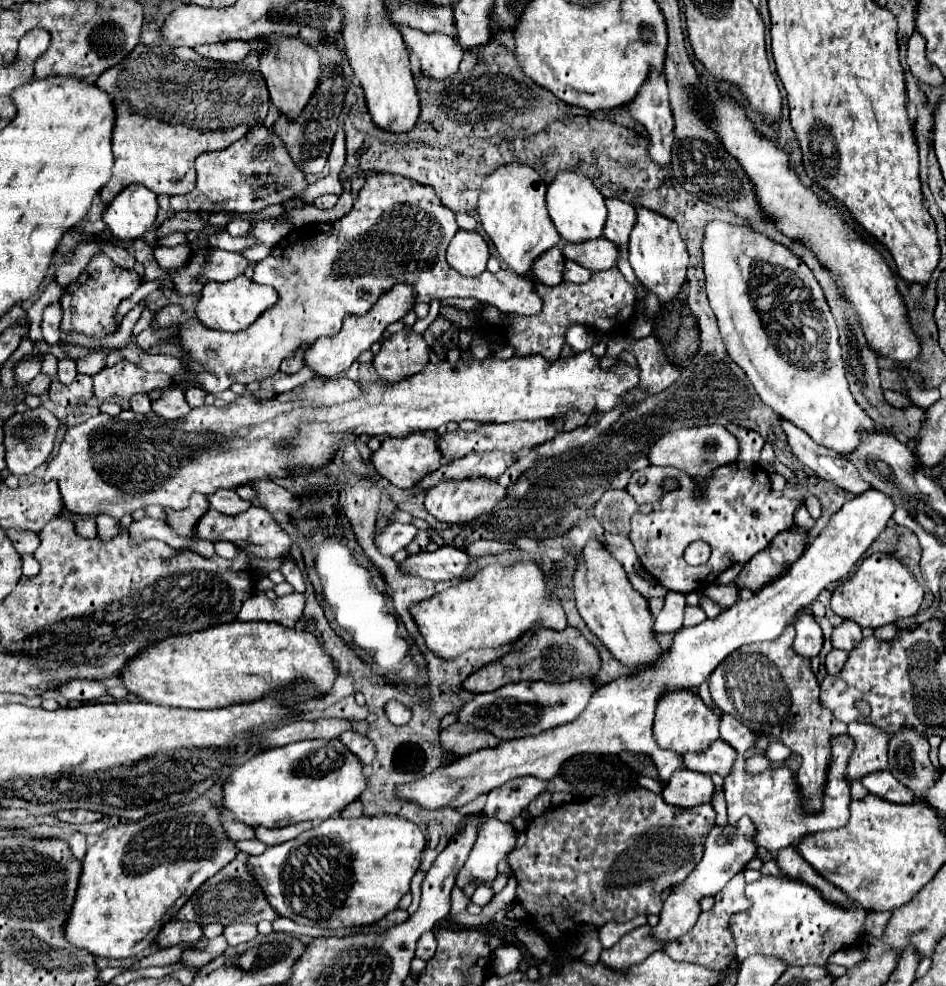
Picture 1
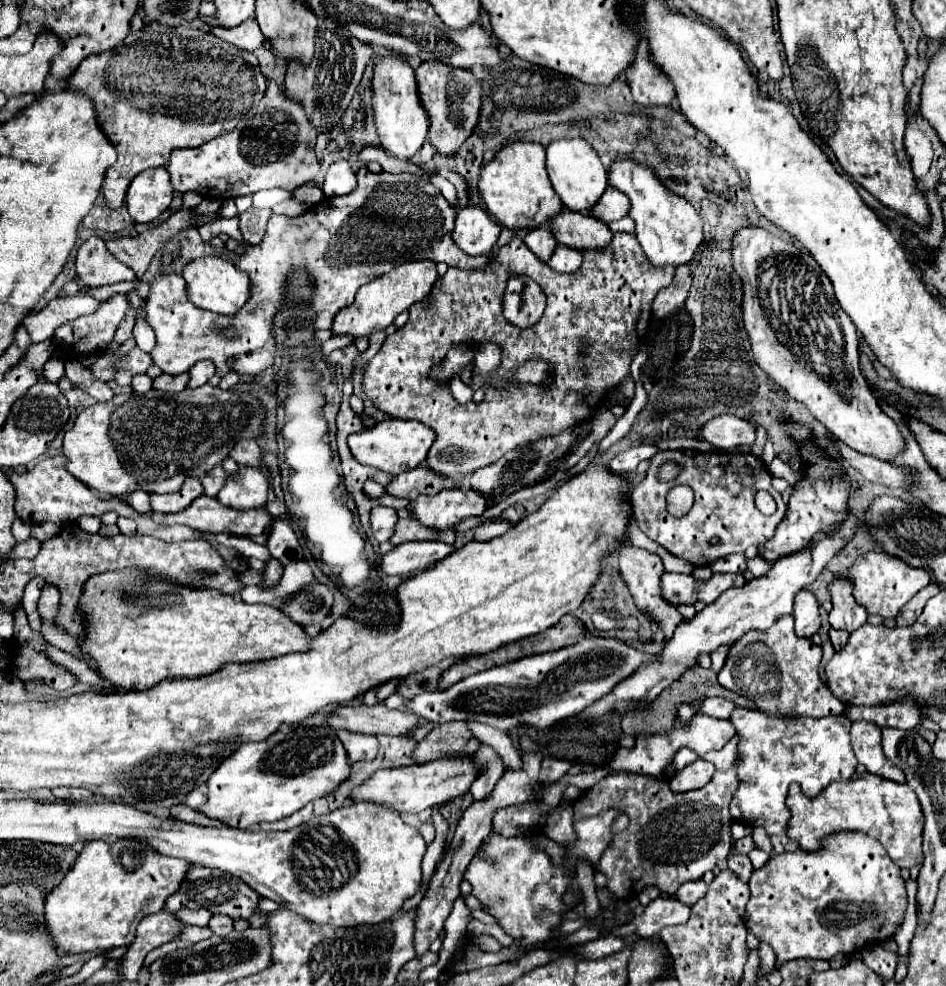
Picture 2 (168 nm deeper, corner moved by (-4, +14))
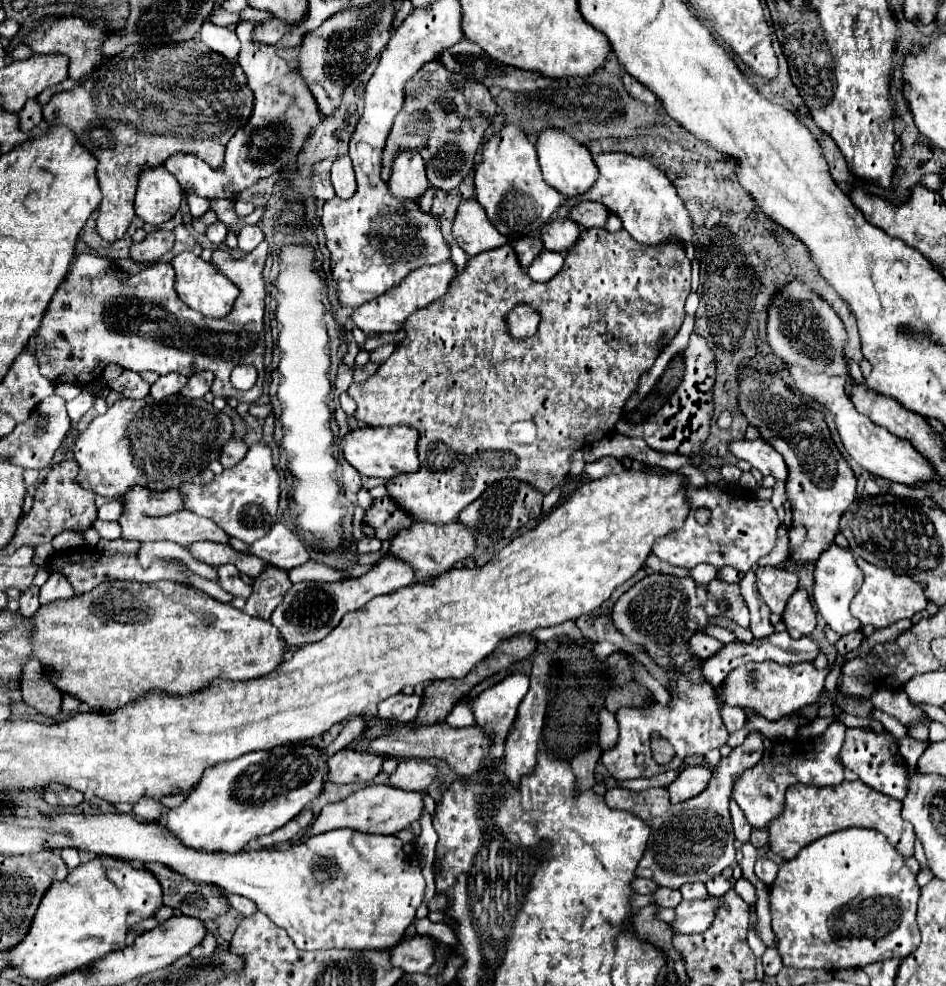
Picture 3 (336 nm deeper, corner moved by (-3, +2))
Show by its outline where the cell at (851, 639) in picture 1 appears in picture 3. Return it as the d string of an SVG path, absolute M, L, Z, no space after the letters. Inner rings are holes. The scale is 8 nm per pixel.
M832 542L830 548L826 548L822 552L822 558L818 558L818 562L814 564L814 602L816 602L816 608L822 614L822 618L826 620L826 624L842 636L846 636L862 626L848 610L848 606L850 606L852 598L856 596L856 592L860 590L862 582L864 582L864 574L856 564L854 554L842 546L838 546L836 542Z

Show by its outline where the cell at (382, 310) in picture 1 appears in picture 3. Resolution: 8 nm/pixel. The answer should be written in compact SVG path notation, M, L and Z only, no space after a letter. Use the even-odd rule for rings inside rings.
M450 260L450 262L440 262L440 264L432 264L432 266L422 266L414 272L410 272L400 286L392 288L390 292L378 296L376 300L372 302L366 302L362 306L358 306L352 314L352 320L354 324L364 330L366 334L368 332L374 332L374 334L380 334L380 332L398 332L406 318L414 312L418 312L420 308L426 308L428 304L440 300L448 288L450 288L450 282L456 278L456 264Z

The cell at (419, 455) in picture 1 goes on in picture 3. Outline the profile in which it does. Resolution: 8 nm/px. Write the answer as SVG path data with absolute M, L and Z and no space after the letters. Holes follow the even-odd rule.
M366 426L350 430L340 442L344 458L362 474L390 480L402 472L418 470L418 454L416 454L418 430L410 426Z

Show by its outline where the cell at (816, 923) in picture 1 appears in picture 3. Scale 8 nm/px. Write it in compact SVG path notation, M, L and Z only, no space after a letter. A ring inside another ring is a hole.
M846 828L804 846L798 858L786 860L770 886L772 930L778 938L778 952L790 968L856 968L872 962L906 958L920 942L916 924L916 902L920 886L906 866L906 860L890 846L884 834L868 828Z

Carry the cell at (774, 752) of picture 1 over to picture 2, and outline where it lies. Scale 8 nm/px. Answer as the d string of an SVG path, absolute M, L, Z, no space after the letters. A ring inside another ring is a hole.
M737 706L729 718L739 734L739 790L735 792L729 812L735 820L753 828L765 828L769 836L783 834L791 812L785 804L791 784L799 784L803 794L817 798L831 780L849 780L855 774L857 758L851 750L851 720L841 716L827 718L769 718L757 710Z

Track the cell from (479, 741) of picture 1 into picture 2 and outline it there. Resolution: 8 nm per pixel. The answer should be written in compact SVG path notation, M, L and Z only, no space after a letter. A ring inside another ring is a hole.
M445 722L437 724L425 740L417 744L415 762L431 762L455 754L475 754L481 740L473 736L467 722Z

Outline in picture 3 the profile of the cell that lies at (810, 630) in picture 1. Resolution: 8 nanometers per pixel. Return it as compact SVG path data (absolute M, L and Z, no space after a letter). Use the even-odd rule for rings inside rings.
M796 590L782 612L782 620L786 624L786 630L792 638L808 636L816 626L816 614L812 608L812 602L804 590Z

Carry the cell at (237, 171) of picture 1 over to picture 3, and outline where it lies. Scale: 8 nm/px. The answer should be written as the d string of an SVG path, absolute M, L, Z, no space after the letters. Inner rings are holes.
M240 20L236 24L236 34L242 42L238 64L246 74L250 90L254 92L252 116L246 122L246 126L240 128L226 144L226 160L222 172L212 170L202 158L186 152L176 152L164 162L166 170L176 176L184 192L194 190L204 198L236 196L260 178L268 178L280 168L292 164L296 160L296 154L304 146L306 136L320 122L322 114L318 110L318 104L314 102L314 96L310 94L310 88L306 86L304 78L298 74L298 68L290 68L278 56L276 46L254 40L256 24L258 22L246 20Z

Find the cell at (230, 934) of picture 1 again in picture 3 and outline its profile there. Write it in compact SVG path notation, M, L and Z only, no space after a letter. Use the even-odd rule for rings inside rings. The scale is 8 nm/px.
M208 934L208 936L190 952L190 956L192 956L192 958L206 958L206 956L212 956L214 950L216 950L216 938L214 938L212 934Z

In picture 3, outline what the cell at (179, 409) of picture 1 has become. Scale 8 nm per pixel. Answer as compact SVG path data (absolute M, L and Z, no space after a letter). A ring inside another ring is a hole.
M164 374L160 376L154 384L152 384L152 390L150 390L150 396L154 400L164 400L168 398L170 394L178 394L180 388L186 384L186 376L182 374Z

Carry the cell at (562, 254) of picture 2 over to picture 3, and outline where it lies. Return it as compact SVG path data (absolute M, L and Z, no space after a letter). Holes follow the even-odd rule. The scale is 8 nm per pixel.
M542 250L542 254L538 254L538 258L534 258L534 262L526 270L526 274L534 282L548 282L554 274L558 274L562 264L564 264L564 254L554 254L550 250Z

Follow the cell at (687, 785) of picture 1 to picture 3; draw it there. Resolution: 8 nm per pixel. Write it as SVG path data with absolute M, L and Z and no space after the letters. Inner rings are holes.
M688 766L680 772L680 776L668 786L670 802L678 804L688 798L694 798L706 790L708 782L712 778L712 772L706 766Z

